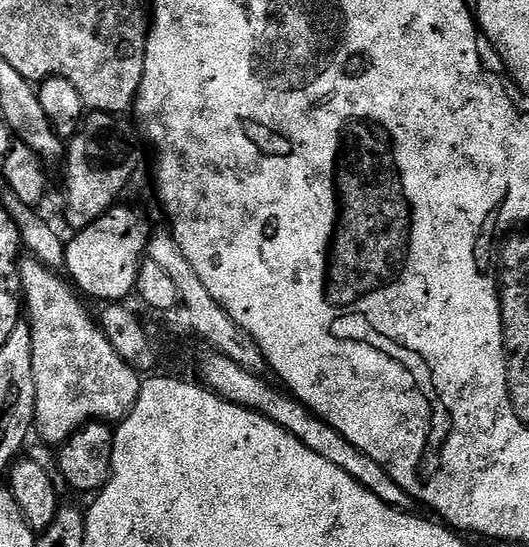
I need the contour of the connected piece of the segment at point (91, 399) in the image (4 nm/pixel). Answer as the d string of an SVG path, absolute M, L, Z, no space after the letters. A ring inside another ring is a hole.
M27 256L19 263L21 302L33 336L33 430L47 444L62 444L87 422L122 422L133 404L137 404L141 385L140 371L117 354L117 348L109 344L93 314L79 303L80 297L59 277L36 258Z

